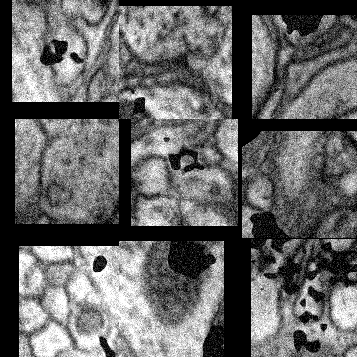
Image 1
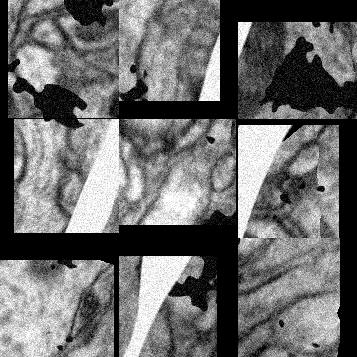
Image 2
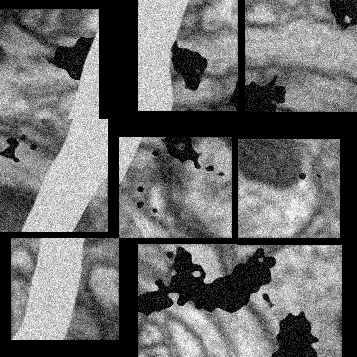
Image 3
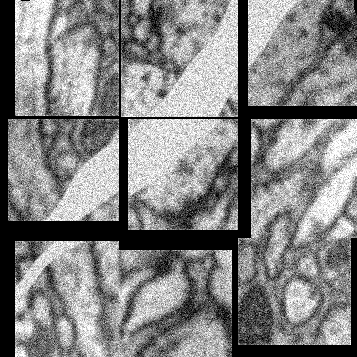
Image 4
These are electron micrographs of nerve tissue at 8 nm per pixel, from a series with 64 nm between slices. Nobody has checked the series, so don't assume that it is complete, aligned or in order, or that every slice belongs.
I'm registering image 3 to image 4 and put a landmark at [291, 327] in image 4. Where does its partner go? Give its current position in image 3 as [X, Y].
[86, 271]

